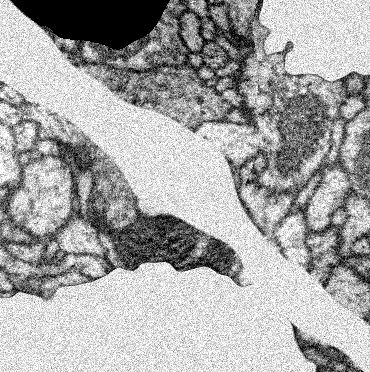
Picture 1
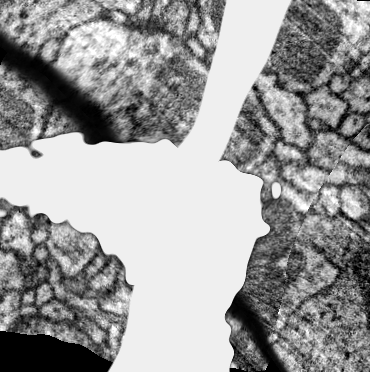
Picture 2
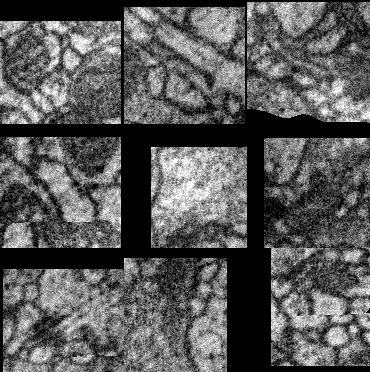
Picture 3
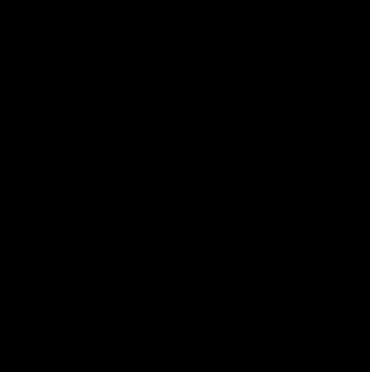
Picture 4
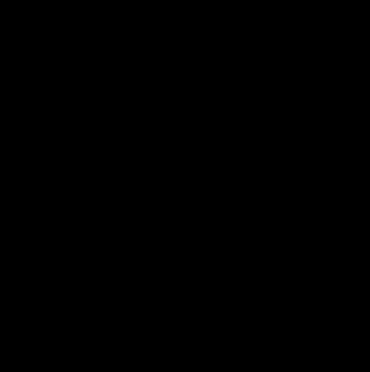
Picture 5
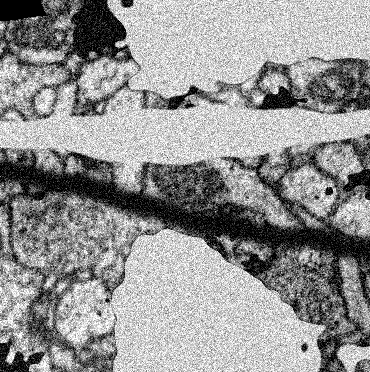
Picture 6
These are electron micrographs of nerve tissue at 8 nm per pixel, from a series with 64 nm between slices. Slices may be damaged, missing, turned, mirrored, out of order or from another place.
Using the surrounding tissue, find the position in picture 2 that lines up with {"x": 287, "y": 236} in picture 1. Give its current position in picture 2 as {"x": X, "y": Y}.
{"x": 297, "y": 178}

